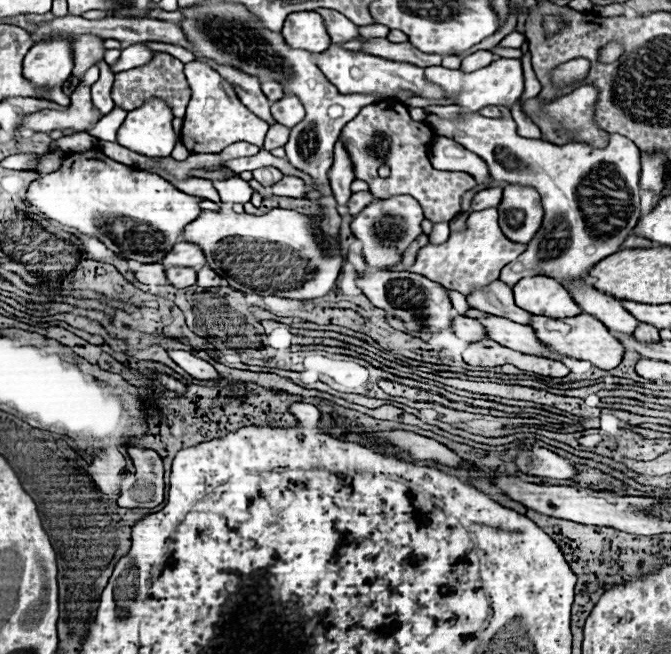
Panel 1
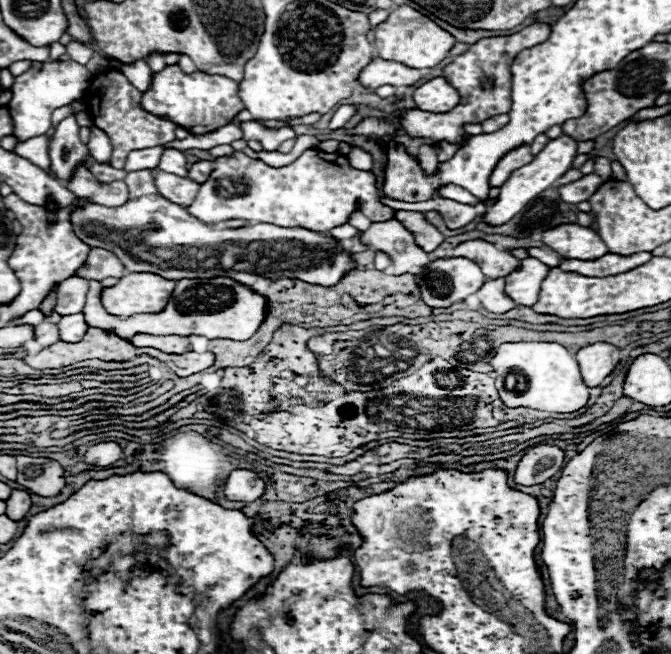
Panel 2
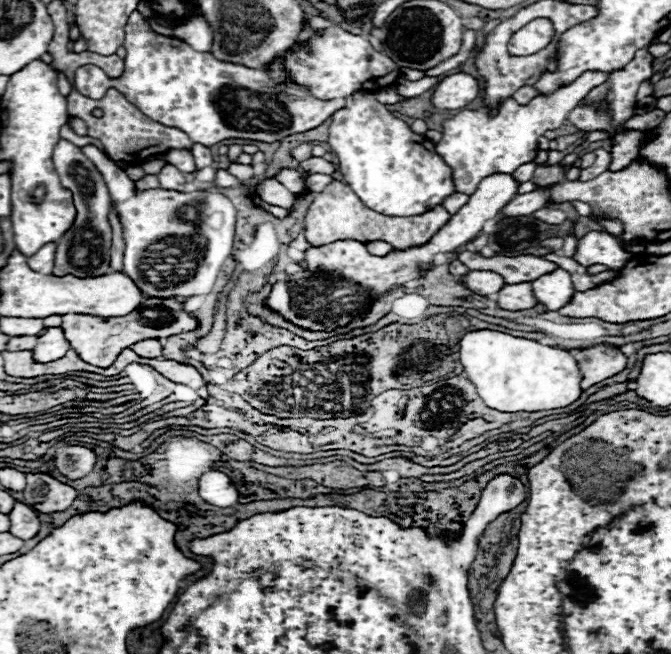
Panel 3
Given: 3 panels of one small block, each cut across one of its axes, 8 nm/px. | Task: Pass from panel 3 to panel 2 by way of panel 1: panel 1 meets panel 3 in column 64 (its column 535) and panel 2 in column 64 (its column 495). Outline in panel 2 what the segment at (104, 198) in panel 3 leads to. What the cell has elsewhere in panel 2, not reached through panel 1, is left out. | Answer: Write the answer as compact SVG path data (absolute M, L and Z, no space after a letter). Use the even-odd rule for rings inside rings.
M74 116L64 118L56 126L56 132L54 132L54 136L50 140L50 146L48 146L52 172L58 178L62 178L62 182L66 182L72 176L74 166L78 162L84 162L84 158L88 154L86 144L80 142L78 130L80 130L80 126L76 124Z

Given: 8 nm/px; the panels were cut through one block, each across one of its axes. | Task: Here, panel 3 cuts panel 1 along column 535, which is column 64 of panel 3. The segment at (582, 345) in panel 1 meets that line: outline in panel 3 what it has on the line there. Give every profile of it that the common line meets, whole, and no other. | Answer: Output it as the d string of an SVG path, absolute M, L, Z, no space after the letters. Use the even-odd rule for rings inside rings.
M148 298L144 300L144 304L140 304L140 308L136 308L136 312L118 316L116 320L100 320L100 316L64 316L62 328L70 346L84 362L108 368L116 360L116 356L134 342L192 332L198 328L198 320L184 310L182 298Z

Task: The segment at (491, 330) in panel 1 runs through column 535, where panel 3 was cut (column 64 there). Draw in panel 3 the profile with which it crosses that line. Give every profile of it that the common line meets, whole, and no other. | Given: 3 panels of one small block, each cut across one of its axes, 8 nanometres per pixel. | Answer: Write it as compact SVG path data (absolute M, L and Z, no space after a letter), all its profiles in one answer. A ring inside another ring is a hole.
M48 328L40 338L34 348L34 358L38 362L52 362L62 358L70 350L70 344L62 332L62 328Z

